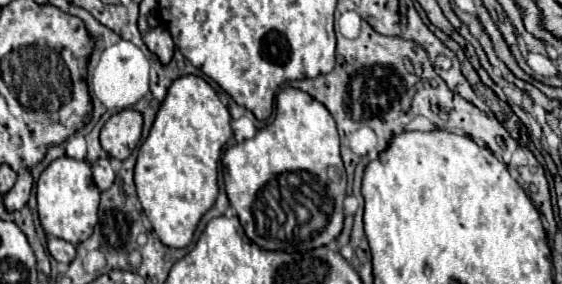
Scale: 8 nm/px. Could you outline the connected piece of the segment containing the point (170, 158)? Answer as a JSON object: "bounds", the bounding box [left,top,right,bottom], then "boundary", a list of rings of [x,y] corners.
{"bounds":[134,76,232,248],"boundary":[[[182,76],[172,82],[154,126],[140,146],[134,182],[152,230],[170,248],[190,244],[200,218],[218,196],[218,160],[232,136],[230,112],[214,88],[200,76]]]}

